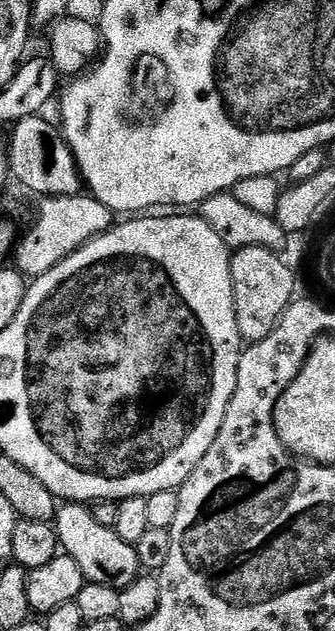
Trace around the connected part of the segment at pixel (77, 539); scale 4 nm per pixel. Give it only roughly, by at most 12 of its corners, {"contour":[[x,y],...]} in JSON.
{"contour":[[82,504],[59,505],[61,553],[87,582],[140,576],[133,546]]}

